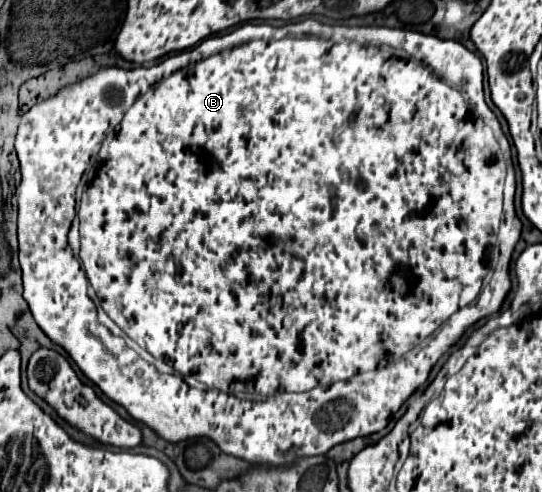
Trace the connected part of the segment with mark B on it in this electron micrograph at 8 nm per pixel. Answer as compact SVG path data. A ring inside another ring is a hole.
M307 17L297 23L287 23L281 27L275 27L266 22L247 22L238 29L234 29L232 33L210 37L210 39L202 41L198 47L192 47L192 49L180 51L180 53L172 53L170 57L166 57L164 61L160 61L156 65L138 67L138 69L130 69L130 71L116 69L116 67L100 69L98 73L94 73L94 75L90 75L82 81L60 87L56 95L36 103L28 113L24 113L20 117L20 127L18 127L18 135L16 135L16 153L20 162L20 169L22 169L21 182L17 188L17 236L18 241L20 241L20 267L22 267L22 279L24 279L24 299L30 307L38 327L50 337L52 343L66 349L66 353L74 359L74 363L80 367L80 371L94 385L98 385L100 391L108 399L122 405L134 421L144 423L158 437L162 437L170 443L180 443L180 441L194 439L194 437L208 437L224 453L234 455L238 459L244 459L248 463L288 465L300 455L304 455L304 457L324 455L334 445L340 445L340 443L356 439L356 437L366 437L366 435L378 433L388 425L390 417L406 403L406 399L412 397L416 393L416 389L420 389L426 383L432 367L438 363L438 359L444 353L448 353L448 349L452 345L458 343L458 339L464 335L464 331L470 325L474 325L478 319L500 311L500 307L502 307L502 303L504 303L504 299L506 299L506 295L512 287L512 283L510 283L510 257L512 257L512 251L514 251L514 247L520 239L522 223L516 217L514 207L515 170L510 159L508 159L506 176L506 163L502 159L502 155L510 155L510 143L506 135L502 133L502 127L500 127L496 115L490 111L490 107L484 101L480 57L476 57L472 51L468 51L458 41L444 41L444 39L438 39L434 35L424 35L424 33L418 33L418 31L404 31L404 29L390 29L390 27L340 27L340 24L323 23L312 17ZM184 147L188 147L188 155L184 155L184 159L180 159L180 151L184 151ZM502 189L504 189L504 220L500 225L500 219L502 219ZM446 193L454 197L452 203L440 203L442 201L440 195L446 195ZM74 216L78 216L80 219L81 245L78 257L75 257L72 249L68 247L68 231L70 231ZM496 231L498 231L497 239L500 252L498 265L494 269L490 281L486 285L482 285L484 277L490 271L488 269L488 259L490 259L492 243L496 239Z

